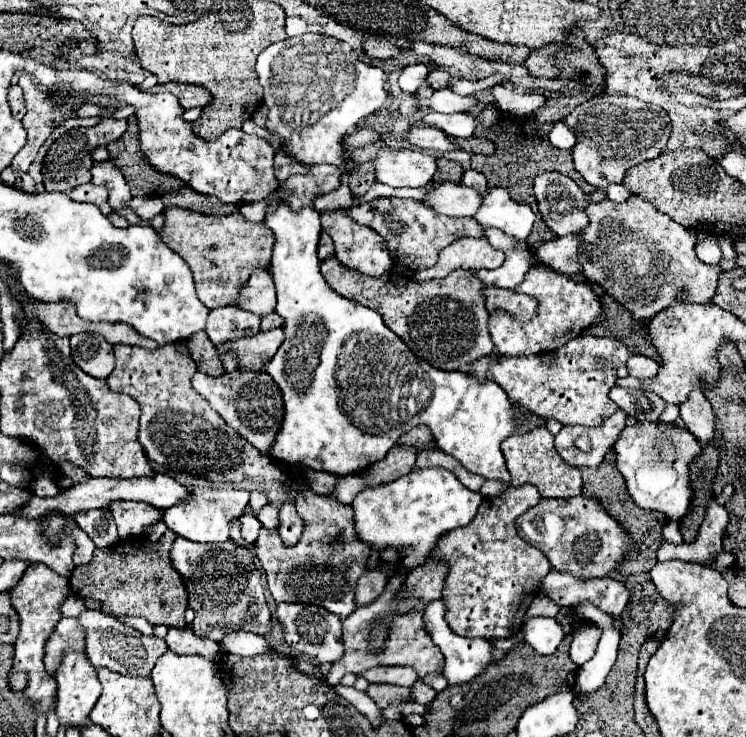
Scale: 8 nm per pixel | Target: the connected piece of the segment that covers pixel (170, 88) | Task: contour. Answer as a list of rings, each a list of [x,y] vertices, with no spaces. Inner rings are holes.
[[[167,82],[167,84],[157,84],[149,92],[173,92],[177,98],[181,98],[181,106],[189,108],[203,108],[205,102],[213,100],[213,94],[201,86],[193,84],[177,84],[177,82]]]

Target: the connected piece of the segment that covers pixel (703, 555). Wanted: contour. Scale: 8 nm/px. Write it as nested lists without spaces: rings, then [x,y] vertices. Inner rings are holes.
[[[709,500],[707,514],[705,514],[705,520],[703,520],[703,524],[699,528],[697,538],[691,544],[689,542],[681,542],[681,544],[663,542],[657,548],[657,562],[667,562],[667,560],[673,560],[673,558],[679,558],[679,560],[685,560],[685,562],[697,562],[697,564],[707,564],[709,566],[723,552],[723,532],[727,528],[727,522],[729,522],[727,510],[723,506],[719,506],[715,500]]]

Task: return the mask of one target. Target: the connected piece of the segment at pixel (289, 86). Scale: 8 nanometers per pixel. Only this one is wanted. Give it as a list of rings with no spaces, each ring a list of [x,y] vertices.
[[[301,34],[265,48],[257,58],[257,74],[259,84],[263,86],[263,104],[269,106],[267,128],[277,134],[279,142],[285,146],[285,152],[303,164],[337,164],[345,172],[351,172],[353,164],[345,162],[341,138],[357,126],[361,118],[385,106],[385,72],[379,66],[357,58],[345,42],[323,34]]]

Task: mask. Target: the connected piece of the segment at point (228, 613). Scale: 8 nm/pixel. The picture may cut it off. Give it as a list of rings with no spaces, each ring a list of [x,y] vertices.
[[[179,536],[171,548],[171,560],[173,568],[185,580],[189,606],[195,610],[191,628],[197,636],[221,642],[223,636],[233,630],[245,630],[259,636],[271,632],[271,614],[251,548],[233,544],[233,540],[221,544],[197,544]]]

